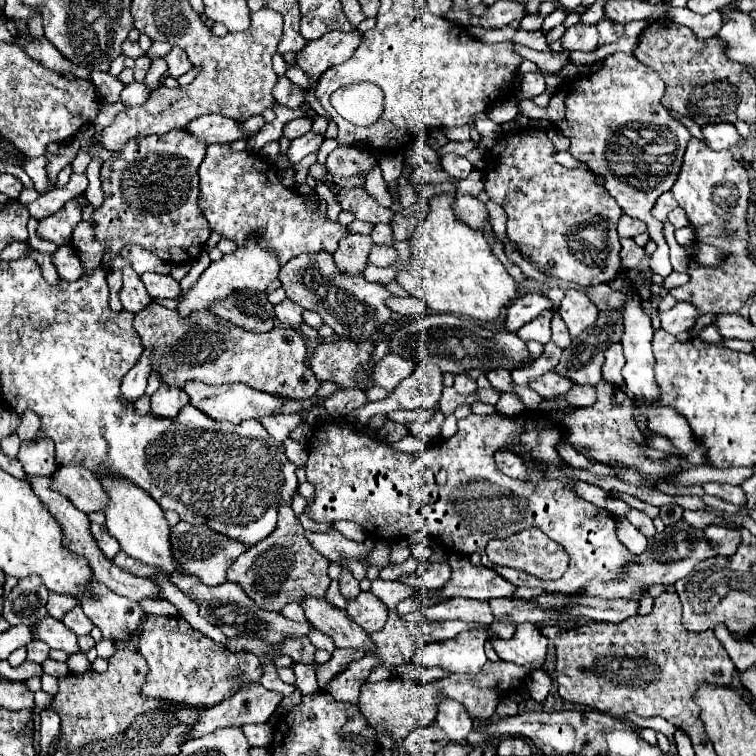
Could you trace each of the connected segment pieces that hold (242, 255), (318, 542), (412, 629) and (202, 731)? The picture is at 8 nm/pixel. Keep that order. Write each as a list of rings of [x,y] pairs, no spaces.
[[[249,238],[245,246],[239,246],[235,254],[223,256],[219,262],[213,262],[201,276],[199,280],[185,292],[183,300],[177,306],[177,312],[181,318],[189,318],[193,312],[199,310],[211,310],[211,306],[219,300],[229,298],[237,290],[251,290],[251,292],[263,292],[267,290],[269,282],[279,274],[279,262],[275,256],[263,248],[259,248],[255,238]]]
[[[331,528],[329,532],[305,532],[305,538],[311,542],[311,546],[323,554],[331,562],[341,562],[341,560],[361,560],[369,556],[369,550],[373,548],[371,540],[365,542],[353,542],[347,540],[341,532]]]
[[[391,612],[385,628],[381,632],[371,634],[371,638],[377,640],[377,650],[373,654],[379,656],[383,660],[383,664],[387,664],[387,666],[399,666],[399,664],[411,662],[411,658],[415,656],[415,650],[419,646],[429,644],[429,642],[441,642],[441,640],[455,638],[459,632],[475,628],[475,626],[485,626],[485,624],[475,624],[475,622],[471,622],[471,624],[469,622],[429,622],[429,620],[425,620],[425,622],[405,622],[395,612]]]
[[[261,684],[243,686],[243,690],[235,692],[225,702],[219,702],[207,710],[203,710],[197,724],[191,728],[189,738],[201,738],[217,728],[225,726],[245,726],[267,722],[269,716],[277,710],[281,702],[281,694],[267,690]]]

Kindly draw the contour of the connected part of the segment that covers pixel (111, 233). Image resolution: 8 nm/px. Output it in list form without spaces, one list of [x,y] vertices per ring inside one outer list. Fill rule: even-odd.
[[[171,130],[167,134],[153,134],[147,138],[133,138],[127,146],[111,160],[103,162],[101,168],[101,182],[103,182],[103,204],[95,210],[89,222],[79,222],[73,230],[71,246],[79,254],[85,272],[91,274],[95,268],[107,268],[111,260],[119,256],[119,252],[129,246],[137,244],[149,252],[153,252],[159,260],[167,264],[193,264],[211,234],[207,218],[197,206],[199,198],[199,176],[197,168],[205,158],[207,144],[199,142],[185,130]]]

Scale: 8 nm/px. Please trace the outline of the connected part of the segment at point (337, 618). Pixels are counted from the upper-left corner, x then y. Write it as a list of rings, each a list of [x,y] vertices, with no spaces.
[[[305,598],[305,602],[301,604],[305,610],[307,620],[311,622],[311,626],[323,634],[327,634],[329,638],[333,638],[337,648],[359,648],[365,652],[375,650],[373,640],[369,638],[369,634],[365,630],[361,630],[361,626],[357,626],[353,620],[347,618],[347,614],[339,608],[335,608],[331,602],[327,602],[325,598]]]

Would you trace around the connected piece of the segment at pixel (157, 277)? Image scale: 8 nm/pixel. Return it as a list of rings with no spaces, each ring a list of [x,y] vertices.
[[[143,274],[141,280],[153,300],[179,298],[179,294],[181,294],[179,282],[175,278],[171,278],[169,274]]]

